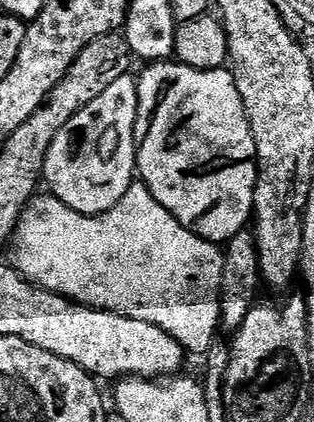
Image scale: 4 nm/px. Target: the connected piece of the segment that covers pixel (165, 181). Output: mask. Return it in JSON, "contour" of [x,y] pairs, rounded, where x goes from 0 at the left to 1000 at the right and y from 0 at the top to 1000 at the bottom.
{"contour":[[[564,142],[497,145],[462,156],[452,182],[436,185],[443,251],[490,258],[490,280],[478,287],[478,308],[465,327],[449,327],[439,344],[439,386],[433,393],[436,417],[449,436],[471,443],[471,453],[532,500],[564,519],[589,543],[615,547],[627,562],[646,562],[656,571],[685,576],[729,576],[752,555],[774,550],[799,531],[809,500],[809,448],[822,438],[822,351],[809,336],[809,322],[796,308],[796,287],[783,280],[783,256],[764,235],[764,216],[745,194],[742,171],[704,164],[615,164],[570,149]]]}

